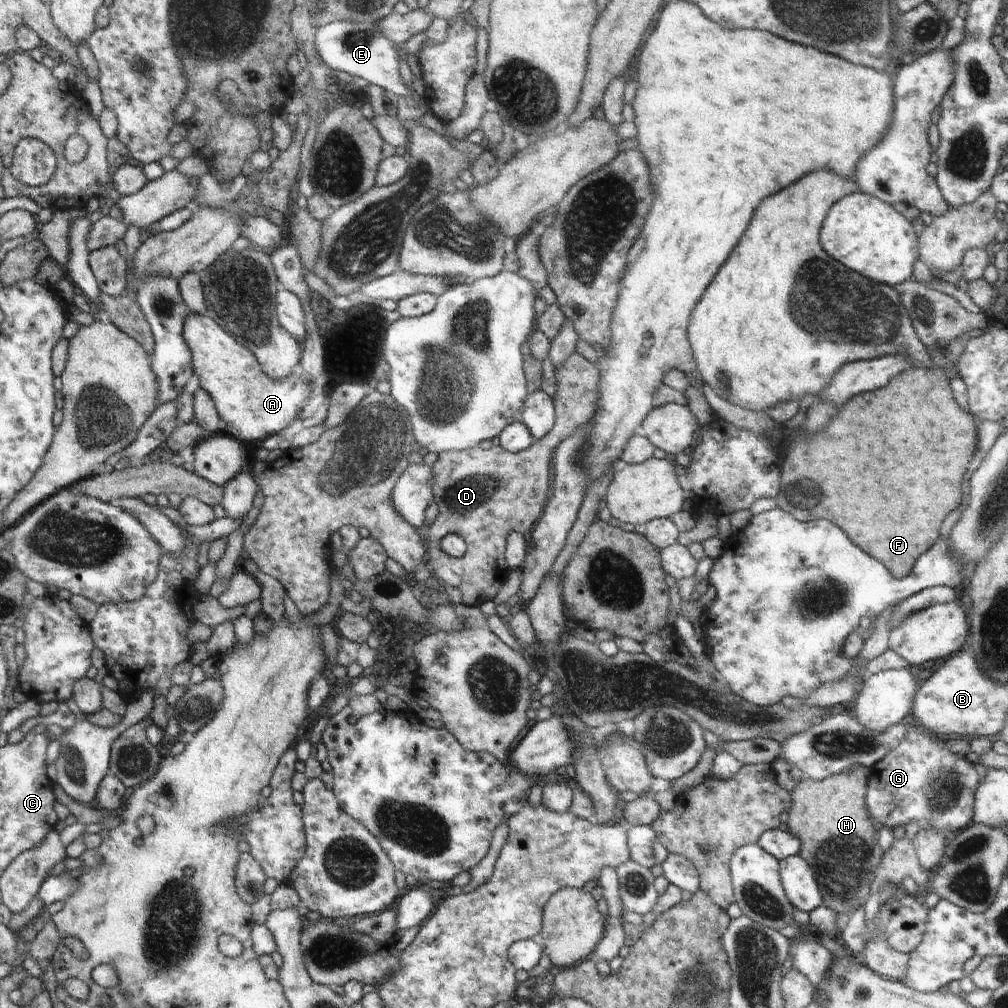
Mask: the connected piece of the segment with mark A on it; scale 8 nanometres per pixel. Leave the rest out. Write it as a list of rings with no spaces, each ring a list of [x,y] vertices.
[[[190,313],[185,328],[186,340],[194,352],[200,385],[214,398],[229,435],[248,445],[278,435],[287,426],[299,426],[300,421],[295,419],[299,418],[299,406],[314,389],[312,382],[301,374],[301,367],[288,378],[271,378],[256,356],[207,314]]]

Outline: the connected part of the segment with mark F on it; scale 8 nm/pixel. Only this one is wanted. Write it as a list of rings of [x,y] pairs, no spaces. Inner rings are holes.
[[[940,364],[930,369],[912,367],[903,370],[898,377],[892,378],[892,386],[886,386],[882,390],[874,390],[868,394],[858,394],[856,398],[852,398],[852,402],[848,402],[848,406],[839,408],[828,430],[824,430],[826,434],[814,434],[812,438],[789,441],[786,454],[782,454],[780,462],[782,488],[774,498],[777,507],[800,521],[810,521],[814,516],[818,516],[818,518],[836,522],[836,526],[840,526],[852,540],[854,540],[854,528],[856,528],[856,540],[854,540],[856,546],[860,546],[862,550],[868,550],[868,554],[872,556],[878,556],[880,562],[884,562],[884,566],[888,566],[888,570],[896,574],[896,578],[904,578],[906,574],[910,574],[916,558],[924,554],[938,538],[938,528],[942,518],[960,506],[962,476],[968,468],[972,454],[976,452],[978,430],[974,426],[974,418],[970,416],[970,412],[960,410],[958,404],[954,402],[954,396],[950,392],[950,376],[952,379],[958,376],[958,370],[954,364],[951,367]],[[808,496],[824,496],[822,502],[816,508],[812,508],[814,510],[812,516],[808,508]]]

